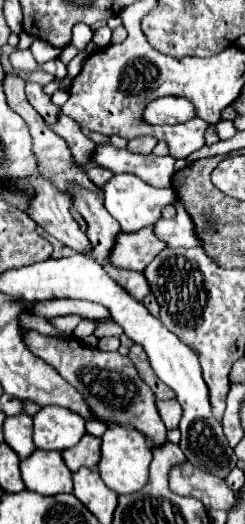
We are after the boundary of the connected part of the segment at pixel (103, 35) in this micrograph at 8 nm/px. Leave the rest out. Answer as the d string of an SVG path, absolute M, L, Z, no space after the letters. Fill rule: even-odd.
M103 26L94 32L92 42L99 48L103 48L110 44L112 30L108 26Z

